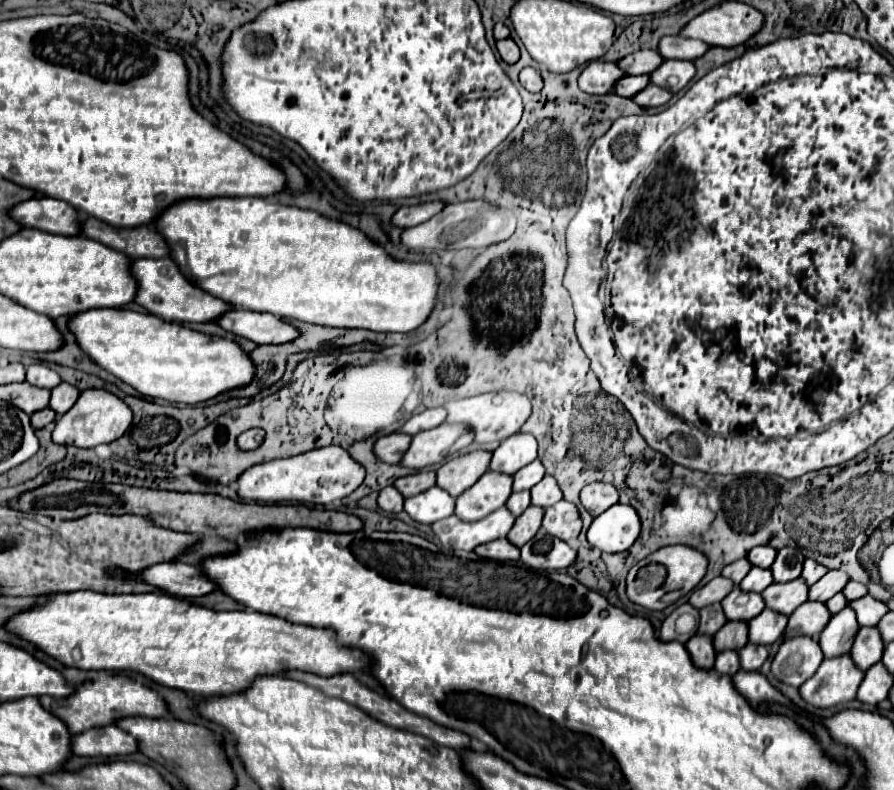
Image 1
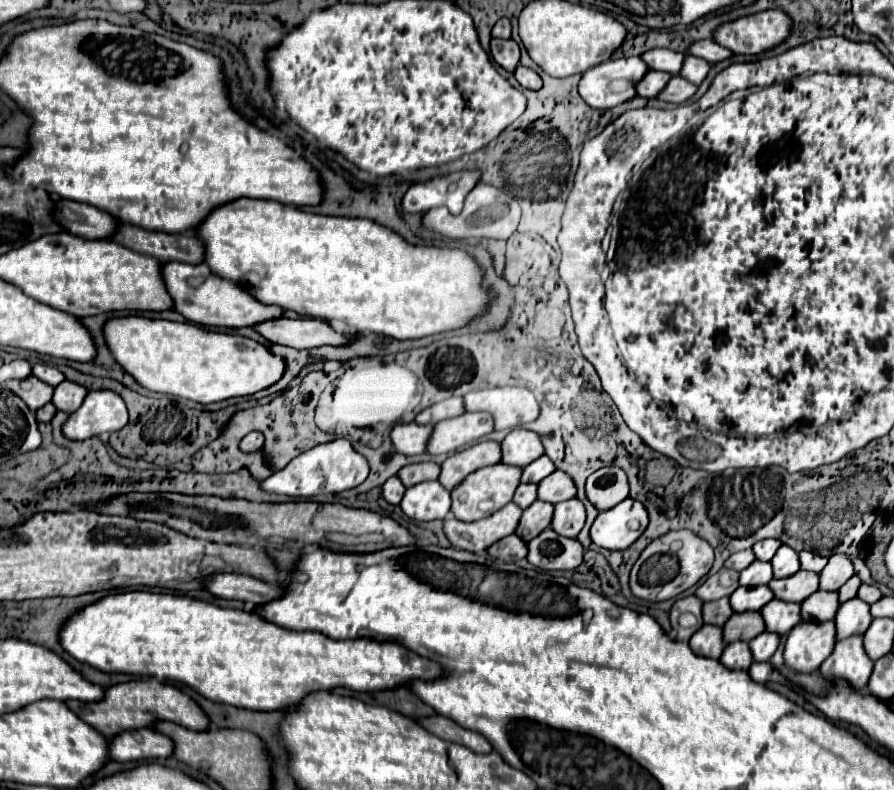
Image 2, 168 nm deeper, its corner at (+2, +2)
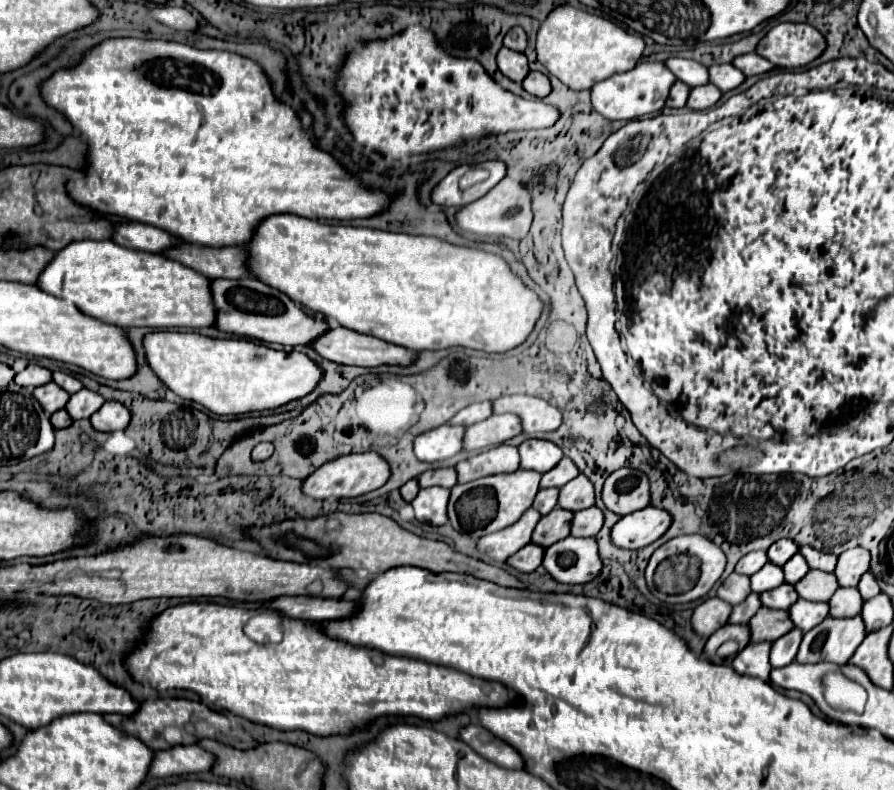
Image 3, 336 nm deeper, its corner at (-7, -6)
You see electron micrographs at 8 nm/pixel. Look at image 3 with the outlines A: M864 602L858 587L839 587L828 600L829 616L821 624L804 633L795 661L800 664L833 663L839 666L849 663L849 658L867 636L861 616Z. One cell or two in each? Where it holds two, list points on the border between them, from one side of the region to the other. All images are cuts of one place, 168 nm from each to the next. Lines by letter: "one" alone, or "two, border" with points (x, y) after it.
A: two, border (860, 614), (857, 613), (848, 617), (829, 616)

